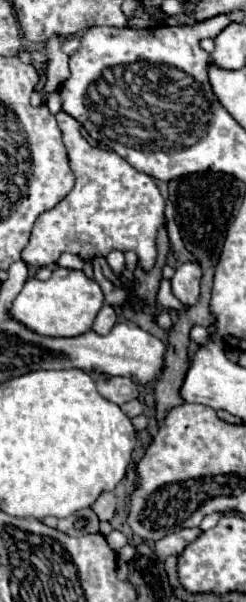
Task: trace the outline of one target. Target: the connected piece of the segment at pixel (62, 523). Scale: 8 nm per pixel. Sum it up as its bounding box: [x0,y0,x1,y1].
[43,508,99,536]

